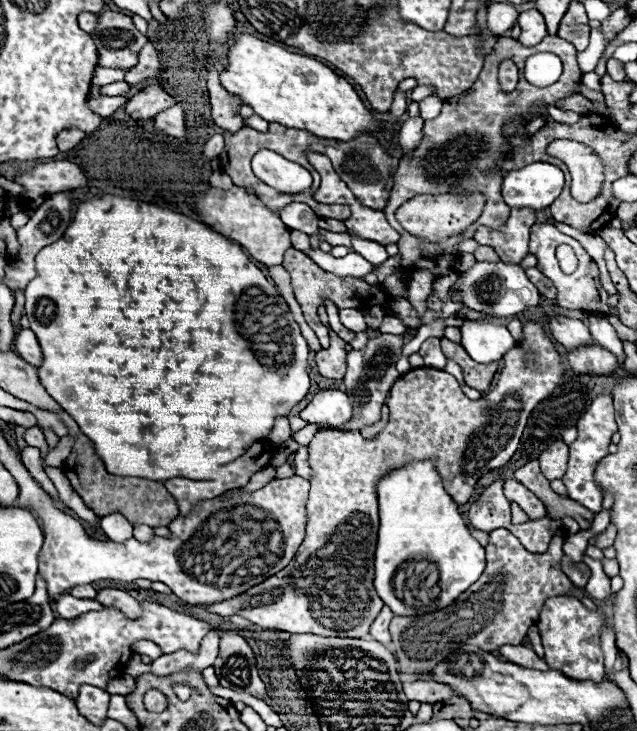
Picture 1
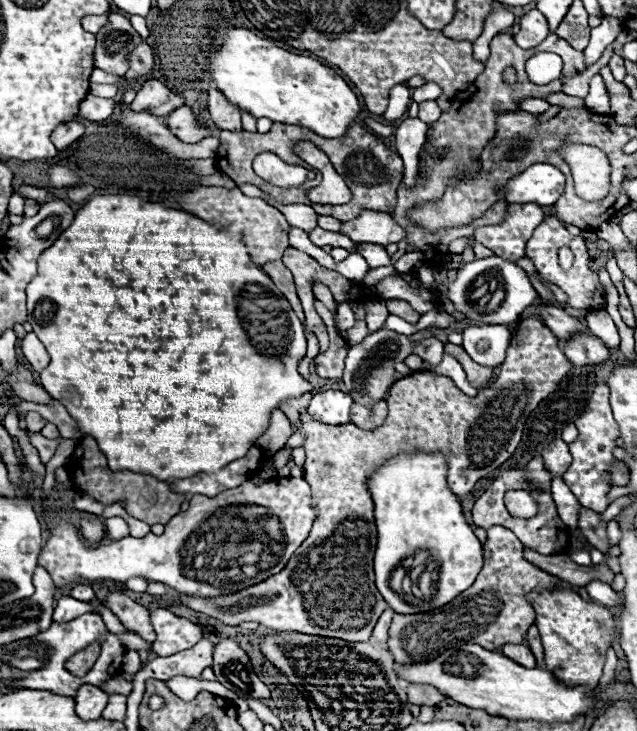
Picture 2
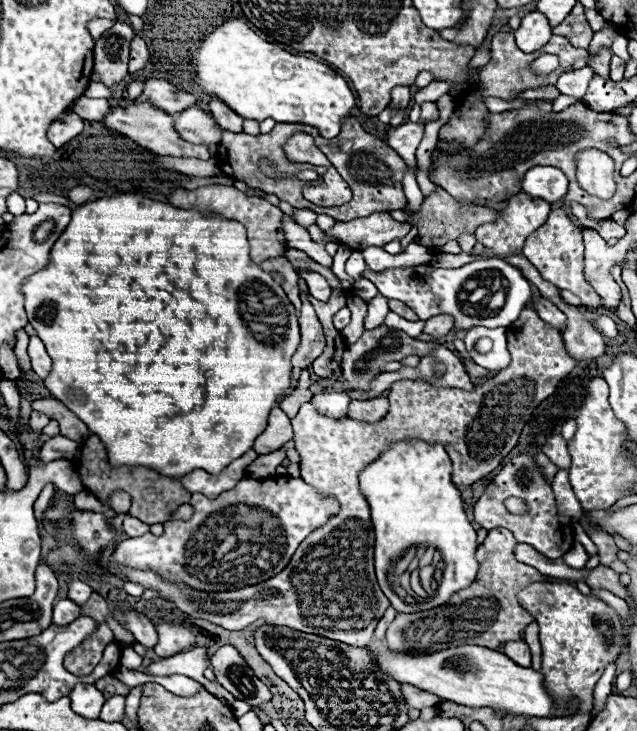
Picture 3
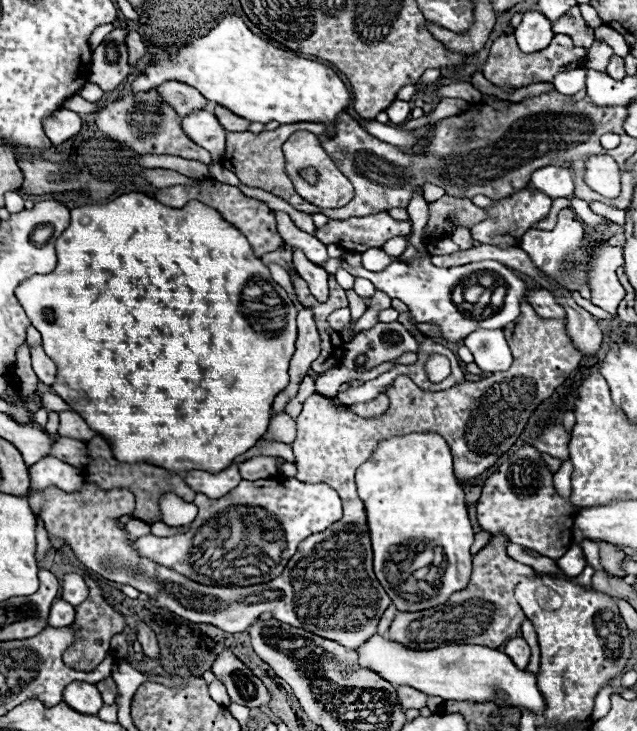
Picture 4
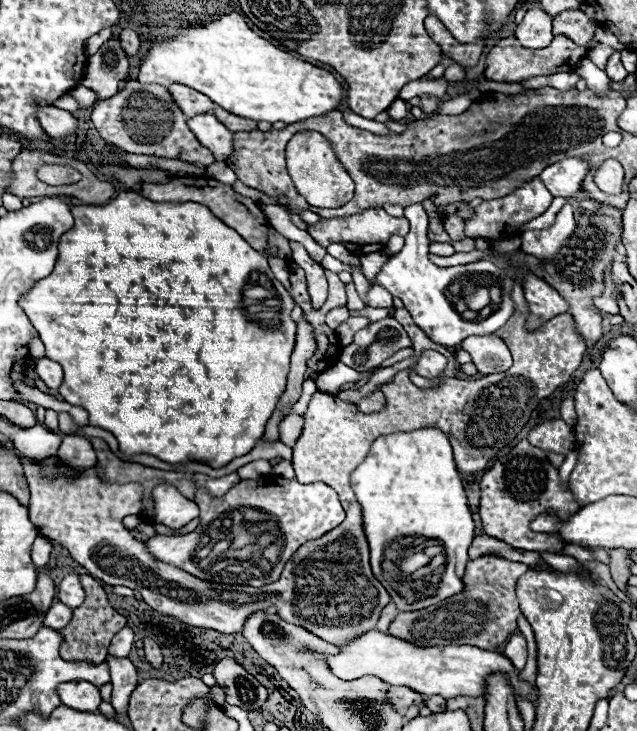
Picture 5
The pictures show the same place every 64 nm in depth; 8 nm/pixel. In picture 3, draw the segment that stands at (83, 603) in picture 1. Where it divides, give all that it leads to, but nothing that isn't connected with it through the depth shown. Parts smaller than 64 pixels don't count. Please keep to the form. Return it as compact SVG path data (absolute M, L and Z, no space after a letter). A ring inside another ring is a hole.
M62 598L56 602L54 606L54 616L52 616L52 622L58 624L58 626L64 626L64 624L70 624L72 620L76 620L80 616L80 604L74 604L72 600L68 598Z

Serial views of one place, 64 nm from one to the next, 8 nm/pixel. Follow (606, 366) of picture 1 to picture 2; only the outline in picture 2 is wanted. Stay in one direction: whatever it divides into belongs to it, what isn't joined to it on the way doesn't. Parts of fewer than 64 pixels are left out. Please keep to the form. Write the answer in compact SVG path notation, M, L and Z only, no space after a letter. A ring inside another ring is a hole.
M590 332L568 340L564 354L574 366L598 366L610 358L610 350Z

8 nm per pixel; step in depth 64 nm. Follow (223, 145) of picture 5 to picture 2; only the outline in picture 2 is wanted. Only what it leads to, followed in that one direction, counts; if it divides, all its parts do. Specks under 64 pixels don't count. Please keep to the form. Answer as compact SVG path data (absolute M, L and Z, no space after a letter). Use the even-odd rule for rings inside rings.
M180 106L164 116L164 124L178 136L182 142L200 142L202 138L208 138L210 134L206 128L200 128L194 120L194 114L188 106Z

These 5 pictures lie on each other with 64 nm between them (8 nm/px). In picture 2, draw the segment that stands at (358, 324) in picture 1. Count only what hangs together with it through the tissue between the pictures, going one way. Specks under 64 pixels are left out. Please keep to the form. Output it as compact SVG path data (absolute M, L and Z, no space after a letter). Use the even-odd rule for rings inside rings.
M338 306L338 324L342 330L348 330L356 324L356 314L350 306Z

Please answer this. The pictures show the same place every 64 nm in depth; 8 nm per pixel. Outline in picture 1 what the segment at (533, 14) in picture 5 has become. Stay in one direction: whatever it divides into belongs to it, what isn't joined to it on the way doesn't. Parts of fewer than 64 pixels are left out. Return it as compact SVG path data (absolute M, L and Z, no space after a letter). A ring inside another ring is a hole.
M526 10L520 12L518 16L518 24L522 28L522 34L518 38L518 42L522 42L524 46L536 46L544 36L546 36L546 24L544 18L538 10Z

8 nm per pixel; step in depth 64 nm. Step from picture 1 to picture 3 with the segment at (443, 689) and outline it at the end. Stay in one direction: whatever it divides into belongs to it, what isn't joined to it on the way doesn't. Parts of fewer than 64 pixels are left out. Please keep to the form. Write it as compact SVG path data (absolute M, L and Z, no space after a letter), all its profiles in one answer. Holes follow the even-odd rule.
M402 684L402 692L404 692L404 698L406 698L406 704L408 706L414 706L414 708L424 708L424 706L436 706L440 702L438 696L430 694L430 692L422 692L410 684Z

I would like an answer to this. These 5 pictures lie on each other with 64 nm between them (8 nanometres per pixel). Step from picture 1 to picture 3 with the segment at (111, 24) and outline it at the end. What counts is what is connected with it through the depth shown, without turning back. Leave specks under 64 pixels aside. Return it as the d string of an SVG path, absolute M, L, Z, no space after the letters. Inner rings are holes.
M114 20L114 26L96 40L94 72L100 74L106 86L114 86L128 76L128 54L134 36L136 32L126 22Z

